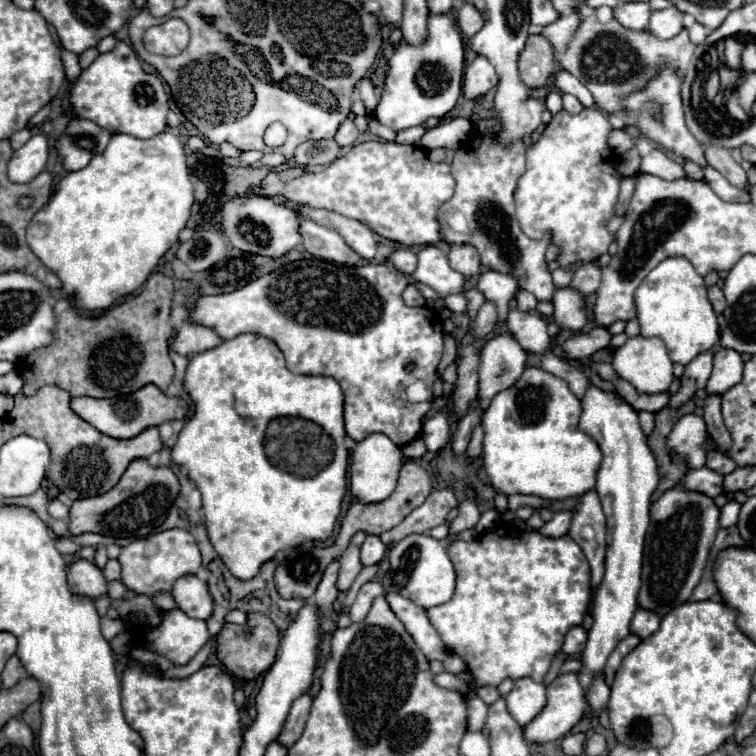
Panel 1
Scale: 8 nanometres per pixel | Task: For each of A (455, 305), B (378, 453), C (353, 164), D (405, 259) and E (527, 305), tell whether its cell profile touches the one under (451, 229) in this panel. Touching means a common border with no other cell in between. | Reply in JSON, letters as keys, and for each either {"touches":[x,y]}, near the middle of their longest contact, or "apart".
{"A":"apart","B":"apart","C":{"touches":[446,201]},"D":"apart","E":{"touches":[530,292]}}

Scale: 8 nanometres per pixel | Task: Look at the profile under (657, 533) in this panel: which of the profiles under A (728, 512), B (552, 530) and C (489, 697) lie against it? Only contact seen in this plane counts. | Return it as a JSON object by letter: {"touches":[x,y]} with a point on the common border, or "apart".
{"A":{"touches":[718,517]},"B":"apart","C":"apart"}

